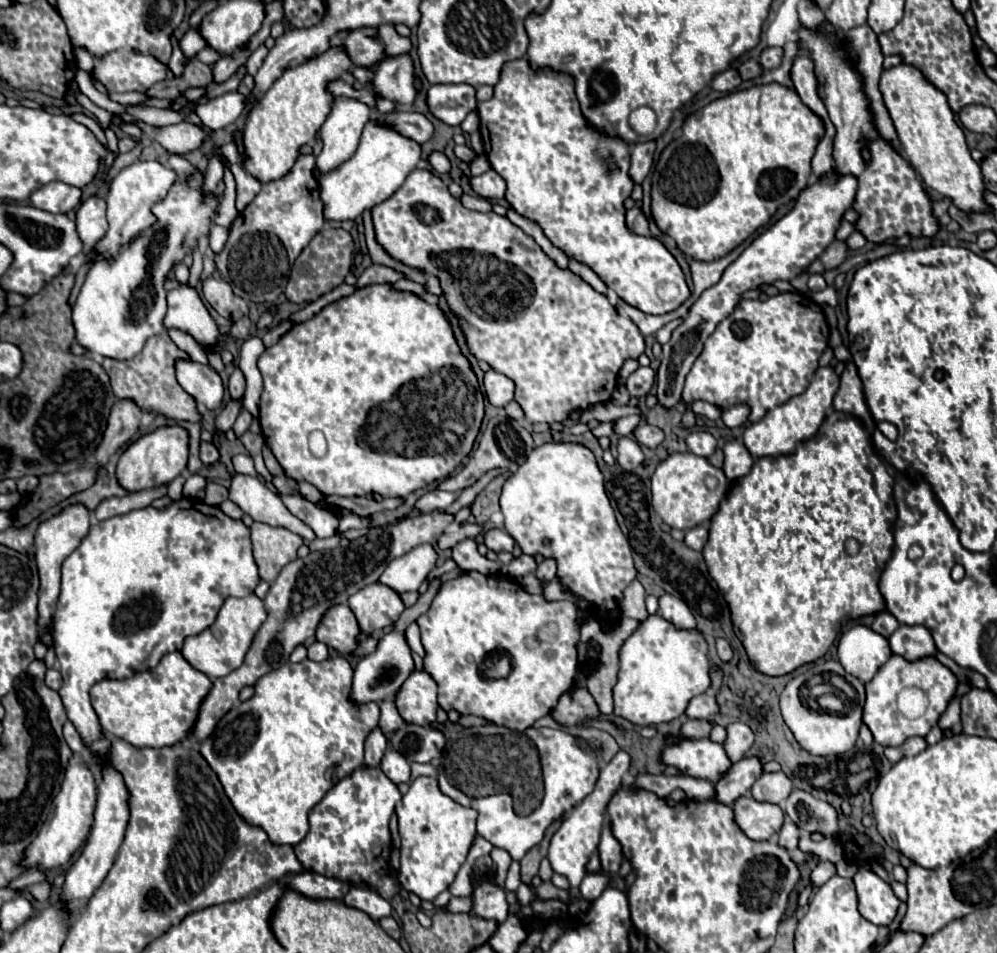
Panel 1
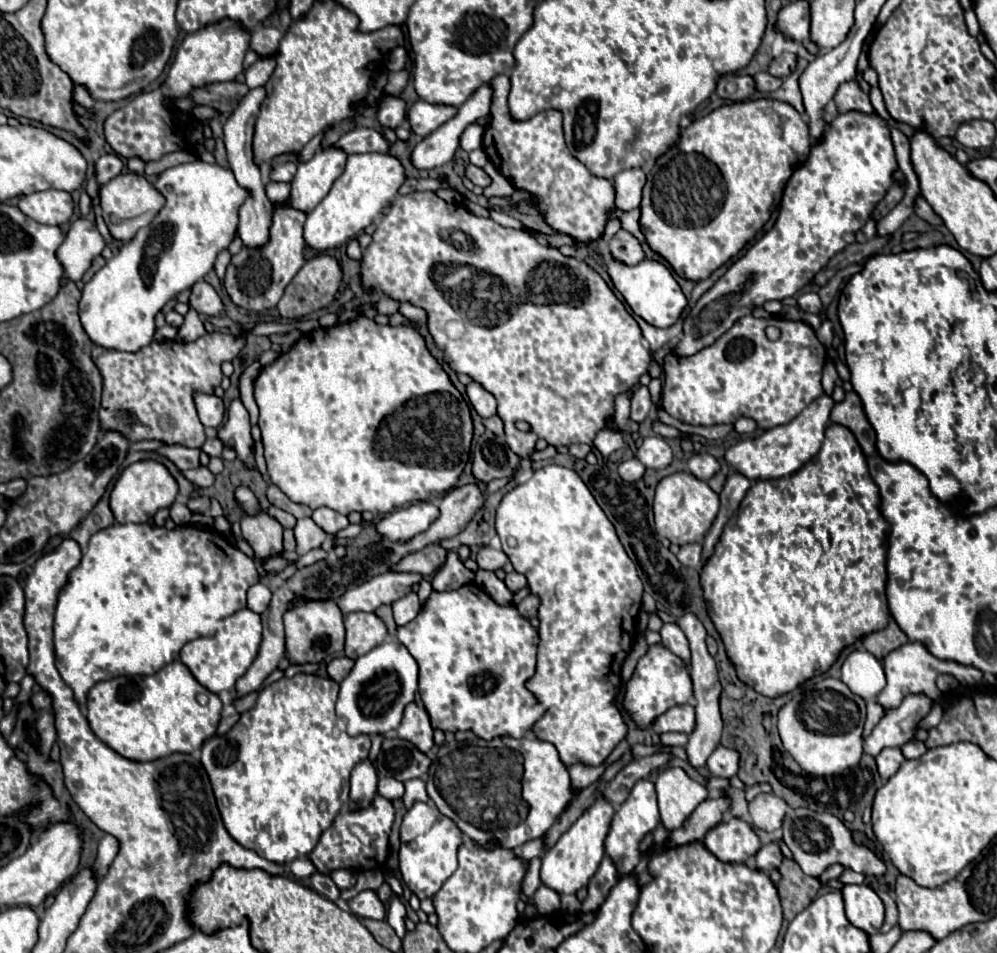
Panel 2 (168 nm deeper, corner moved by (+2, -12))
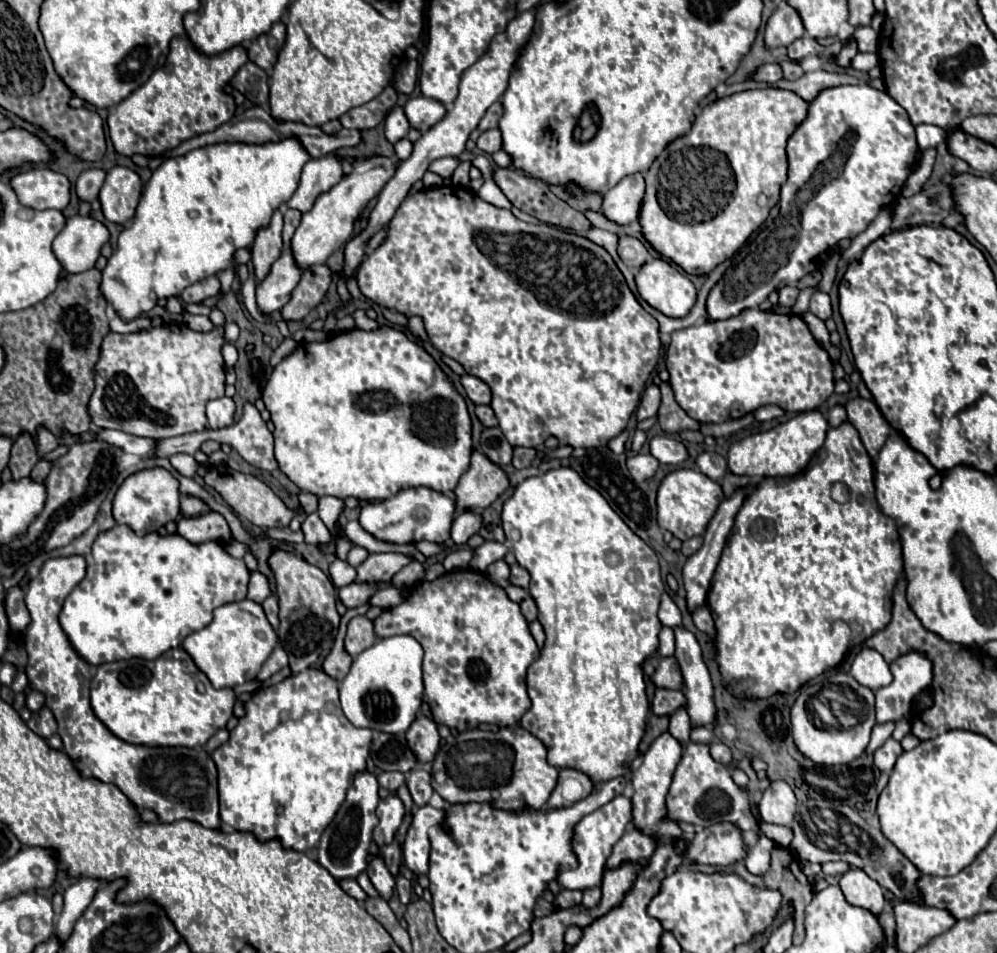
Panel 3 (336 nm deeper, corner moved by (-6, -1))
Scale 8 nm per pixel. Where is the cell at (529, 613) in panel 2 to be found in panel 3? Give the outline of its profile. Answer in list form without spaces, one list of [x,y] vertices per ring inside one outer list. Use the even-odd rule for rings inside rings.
[[[527,597],[525,601],[521,601],[521,613],[525,617],[527,623],[535,621],[537,619],[537,607],[535,607],[535,601],[531,597]]]

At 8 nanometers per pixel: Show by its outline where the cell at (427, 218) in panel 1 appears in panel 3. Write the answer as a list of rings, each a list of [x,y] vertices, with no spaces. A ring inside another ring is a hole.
[[[443,185],[437,189],[423,189],[413,195],[409,195],[403,205],[397,209],[395,217],[389,223],[387,229],[387,239],[381,247],[377,247],[371,255],[365,257],[363,265],[359,267],[357,273],[357,283],[361,293],[371,299],[373,303],[399,311],[405,317],[421,317],[425,331],[437,351],[443,355],[459,361],[465,369],[467,375],[479,377],[483,383],[491,387],[493,399],[491,399],[491,409],[499,421],[499,427],[503,429],[503,435],[507,441],[517,447],[537,447],[541,445],[549,435],[557,437],[561,445],[571,445],[573,449],[591,449],[591,447],[603,447],[607,445],[613,437],[617,437],[625,427],[635,411],[639,397],[645,389],[645,383],[651,375],[651,371],[657,365],[659,353],[661,353],[661,341],[659,341],[659,323],[655,317],[651,317],[641,303],[635,299],[631,293],[629,285],[625,283],[623,273],[617,269],[615,261],[611,255],[591,243],[589,239],[567,233],[559,227],[547,225],[547,223],[525,223],[517,219],[509,209],[499,209],[487,201],[483,201],[477,193],[463,189],[463,187],[453,187],[453,185]]]

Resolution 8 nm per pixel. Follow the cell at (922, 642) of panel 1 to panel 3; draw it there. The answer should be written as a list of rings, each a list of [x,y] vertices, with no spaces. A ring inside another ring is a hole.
[[[915,651],[895,659],[891,663],[893,683],[875,691],[877,723],[895,723],[907,717],[915,695],[919,695],[931,685],[931,669],[931,661]]]

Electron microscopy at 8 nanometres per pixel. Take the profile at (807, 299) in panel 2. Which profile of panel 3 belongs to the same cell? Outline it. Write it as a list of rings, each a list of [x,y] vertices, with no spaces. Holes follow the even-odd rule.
[[[813,293],[811,313],[817,315],[821,321],[827,321],[831,317],[831,301],[829,301],[827,293]]]

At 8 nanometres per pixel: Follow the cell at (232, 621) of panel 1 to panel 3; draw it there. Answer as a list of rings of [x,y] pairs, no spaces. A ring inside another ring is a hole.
[[[249,599],[221,605],[219,609],[215,609],[213,621],[205,629],[191,633],[183,641],[183,649],[191,655],[197,669],[207,675],[215,689],[235,687],[253,681],[275,645],[277,635],[271,629],[263,607]]]

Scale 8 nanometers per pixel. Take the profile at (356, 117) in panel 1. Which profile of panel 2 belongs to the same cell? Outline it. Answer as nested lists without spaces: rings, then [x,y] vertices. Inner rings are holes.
[[[341,148],[319,150],[307,164],[299,164],[295,180],[291,182],[291,194],[287,204],[297,210],[311,212],[323,196],[331,190],[331,184],[343,174],[347,152]]]

